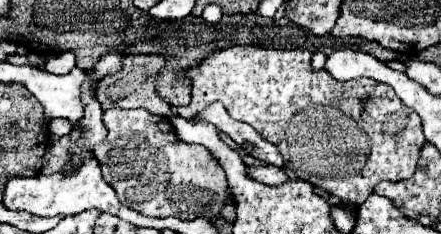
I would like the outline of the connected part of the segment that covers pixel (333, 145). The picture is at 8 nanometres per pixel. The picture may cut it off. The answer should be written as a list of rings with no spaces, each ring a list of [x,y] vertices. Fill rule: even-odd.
[[[233,46],[213,52],[199,66],[189,72],[193,80],[193,92],[189,106],[181,106],[185,118],[193,118],[197,112],[213,102],[223,102],[233,120],[251,124],[263,138],[273,142],[283,154],[285,168],[313,186],[337,196],[341,202],[363,204],[373,186],[381,180],[405,180],[415,174],[425,144],[419,116],[407,108],[389,88],[371,78],[357,78],[351,82],[339,82],[329,72],[313,70],[309,50],[273,50],[259,46]]]

